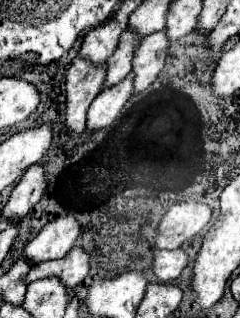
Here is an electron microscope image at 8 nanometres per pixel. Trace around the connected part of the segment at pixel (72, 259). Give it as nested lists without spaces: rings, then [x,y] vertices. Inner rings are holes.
[[[74,246],[62,260],[50,260],[50,262],[40,262],[38,266],[32,266],[28,276],[26,276],[26,284],[40,280],[40,278],[58,278],[68,290],[72,290],[74,286],[78,286],[90,272],[90,264],[88,264],[88,254]]]

